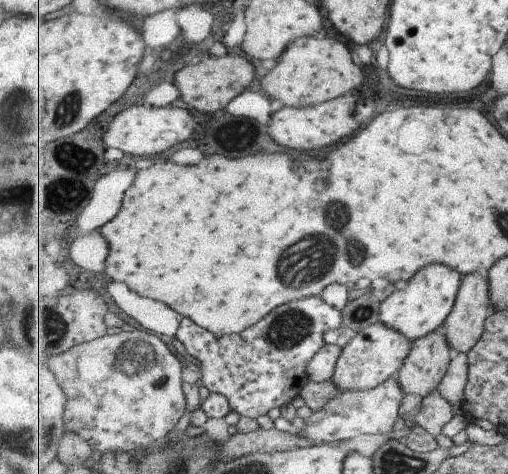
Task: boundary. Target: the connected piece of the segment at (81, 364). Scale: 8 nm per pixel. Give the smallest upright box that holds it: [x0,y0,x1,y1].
[46,326,187,457]

